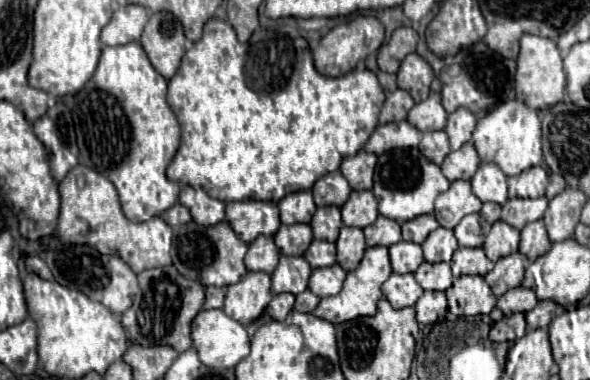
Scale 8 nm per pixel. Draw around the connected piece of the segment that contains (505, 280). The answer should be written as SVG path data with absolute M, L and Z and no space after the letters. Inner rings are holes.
M510 253L496 261L494 269L484 277L496 297L504 295L508 289L520 287L524 279L524 269L528 259L522 253Z

